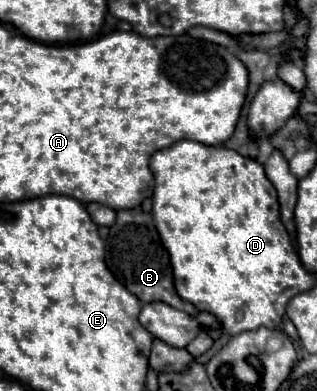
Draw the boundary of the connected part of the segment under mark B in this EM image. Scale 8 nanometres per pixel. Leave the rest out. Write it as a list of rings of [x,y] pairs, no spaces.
[[[141,207],[117,211],[117,221],[111,225],[109,237],[105,239],[105,261],[109,271],[117,277],[117,281],[133,295],[137,295],[139,301],[143,303],[163,301],[175,309],[187,311],[189,315],[197,315],[197,309],[191,303],[185,303],[175,293],[169,255],[161,245],[151,213],[145,213]]]

